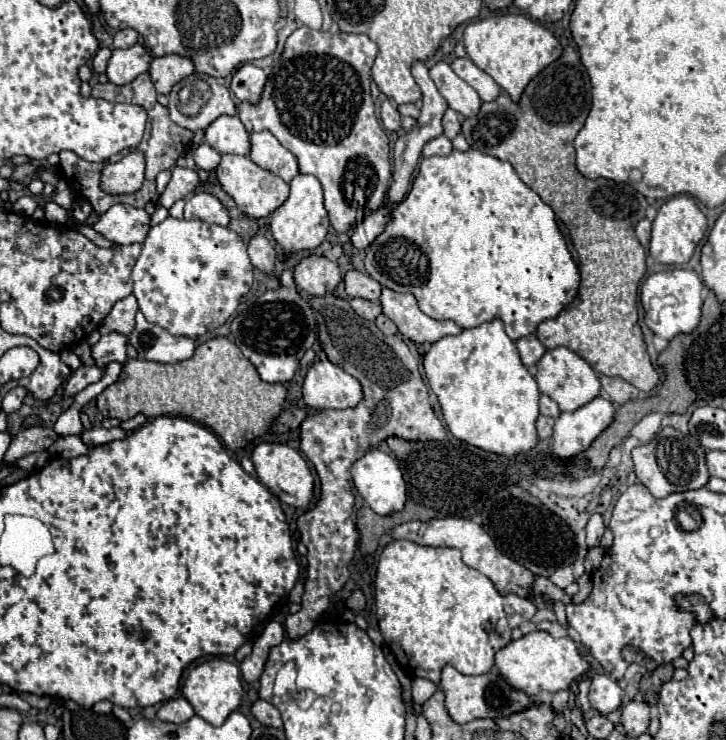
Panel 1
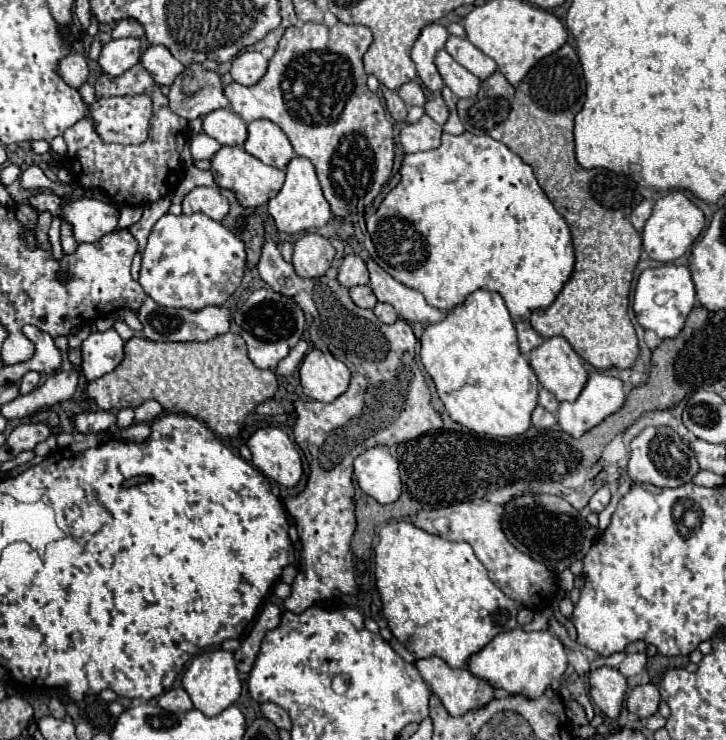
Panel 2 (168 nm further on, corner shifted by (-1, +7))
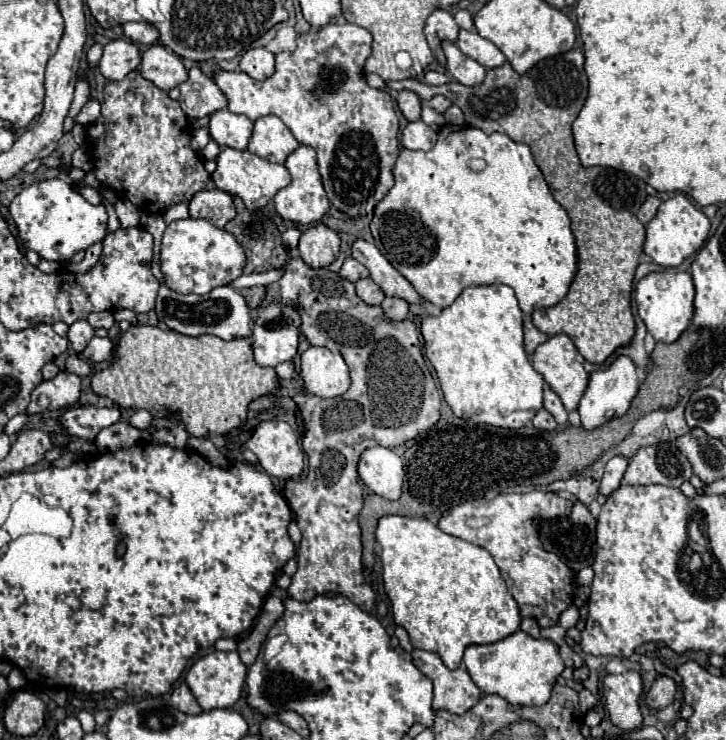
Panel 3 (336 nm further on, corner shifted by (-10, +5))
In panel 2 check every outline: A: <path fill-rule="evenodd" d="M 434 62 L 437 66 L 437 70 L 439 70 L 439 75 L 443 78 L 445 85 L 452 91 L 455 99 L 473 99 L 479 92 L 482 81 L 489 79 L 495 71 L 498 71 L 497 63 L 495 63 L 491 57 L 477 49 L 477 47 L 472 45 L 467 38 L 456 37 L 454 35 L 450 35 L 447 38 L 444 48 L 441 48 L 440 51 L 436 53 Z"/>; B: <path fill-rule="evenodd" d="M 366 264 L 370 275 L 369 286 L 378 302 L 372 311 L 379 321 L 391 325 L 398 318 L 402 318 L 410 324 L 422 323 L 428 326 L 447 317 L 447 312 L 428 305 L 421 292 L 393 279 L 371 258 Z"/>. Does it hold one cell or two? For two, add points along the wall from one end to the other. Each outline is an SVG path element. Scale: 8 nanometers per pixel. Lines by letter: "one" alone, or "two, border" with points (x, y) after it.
A: two, border (443, 48), (462, 66), (481, 81)
B: two, border (378, 302), (387, 302), (394, 309), (398, 317)

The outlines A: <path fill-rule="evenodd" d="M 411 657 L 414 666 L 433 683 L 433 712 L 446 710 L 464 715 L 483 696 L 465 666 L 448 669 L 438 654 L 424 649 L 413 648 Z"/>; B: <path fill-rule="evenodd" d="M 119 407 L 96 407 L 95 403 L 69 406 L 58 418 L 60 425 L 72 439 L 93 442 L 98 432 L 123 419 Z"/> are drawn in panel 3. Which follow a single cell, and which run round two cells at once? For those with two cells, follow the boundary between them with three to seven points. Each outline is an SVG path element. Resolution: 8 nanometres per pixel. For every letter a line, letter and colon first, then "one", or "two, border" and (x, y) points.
A: one
B: one

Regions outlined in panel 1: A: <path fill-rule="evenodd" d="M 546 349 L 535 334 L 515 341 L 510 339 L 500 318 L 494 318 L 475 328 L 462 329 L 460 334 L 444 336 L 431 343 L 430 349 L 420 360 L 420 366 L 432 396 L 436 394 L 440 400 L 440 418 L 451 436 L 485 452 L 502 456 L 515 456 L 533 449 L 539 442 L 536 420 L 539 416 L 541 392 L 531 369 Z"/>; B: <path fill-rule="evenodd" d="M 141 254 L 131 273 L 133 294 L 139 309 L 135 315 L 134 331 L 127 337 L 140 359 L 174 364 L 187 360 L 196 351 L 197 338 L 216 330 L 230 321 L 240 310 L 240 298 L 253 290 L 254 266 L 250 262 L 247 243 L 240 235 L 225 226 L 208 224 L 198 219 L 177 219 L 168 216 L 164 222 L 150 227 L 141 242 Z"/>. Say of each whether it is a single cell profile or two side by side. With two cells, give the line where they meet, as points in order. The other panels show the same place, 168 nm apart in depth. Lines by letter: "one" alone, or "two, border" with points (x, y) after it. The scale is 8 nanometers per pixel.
A: two, border (515, 341), (514, 345), (519, 358), (530, 369)
B: two, border (139, 308), (149, 321), (165, 327), (173, 335), (188, 335), (196, 339)

